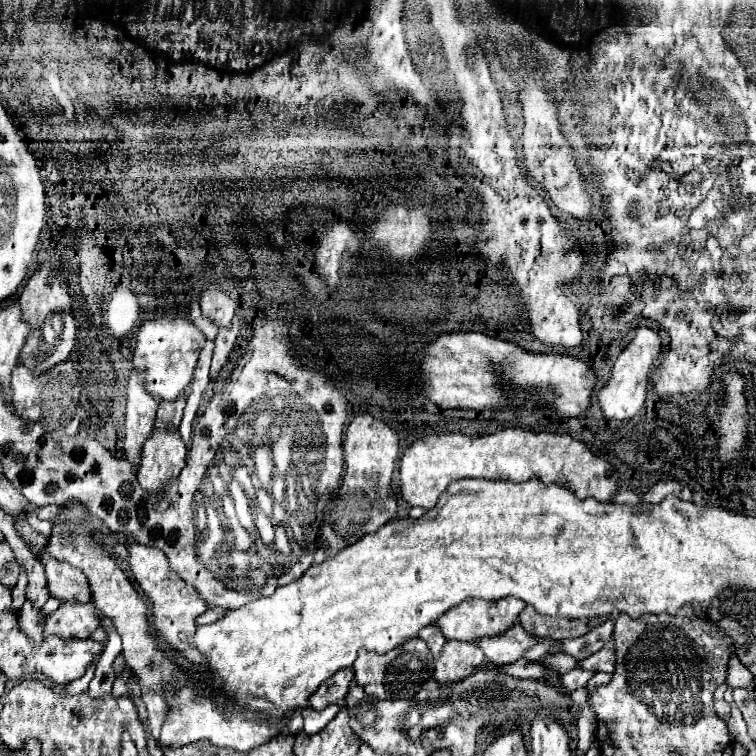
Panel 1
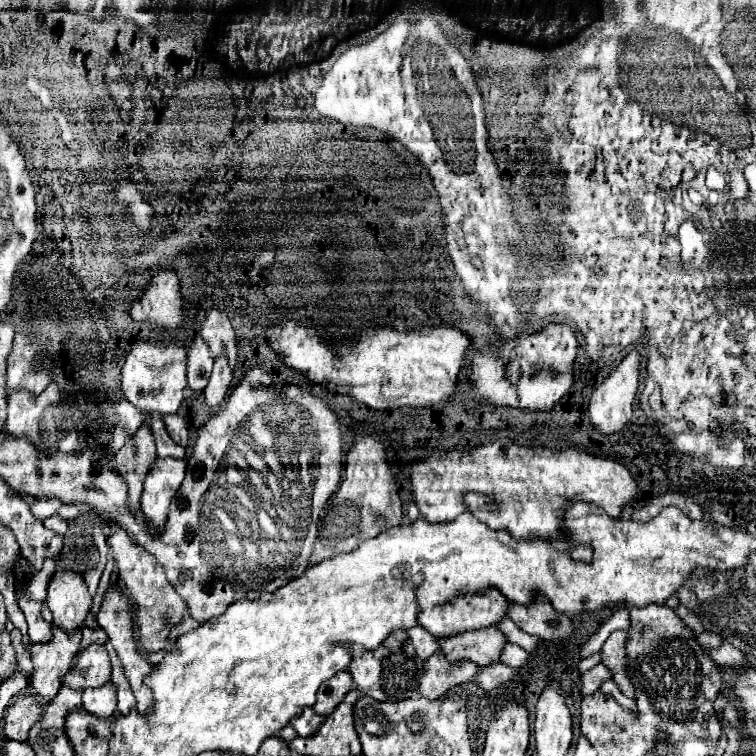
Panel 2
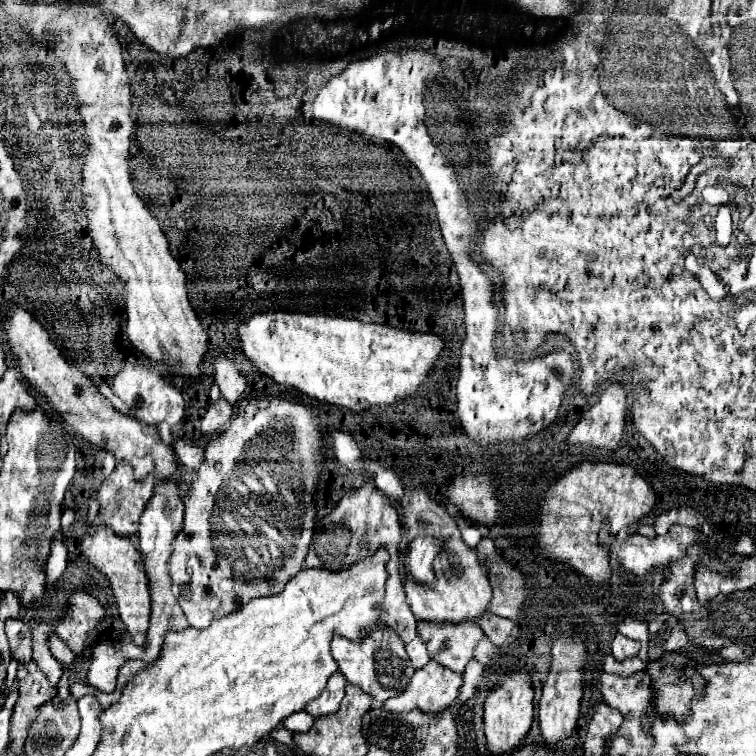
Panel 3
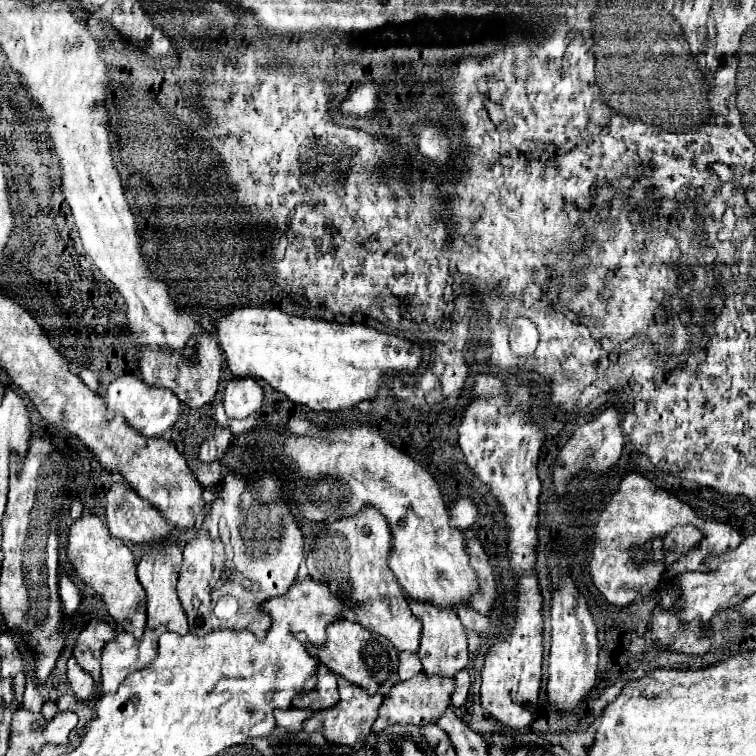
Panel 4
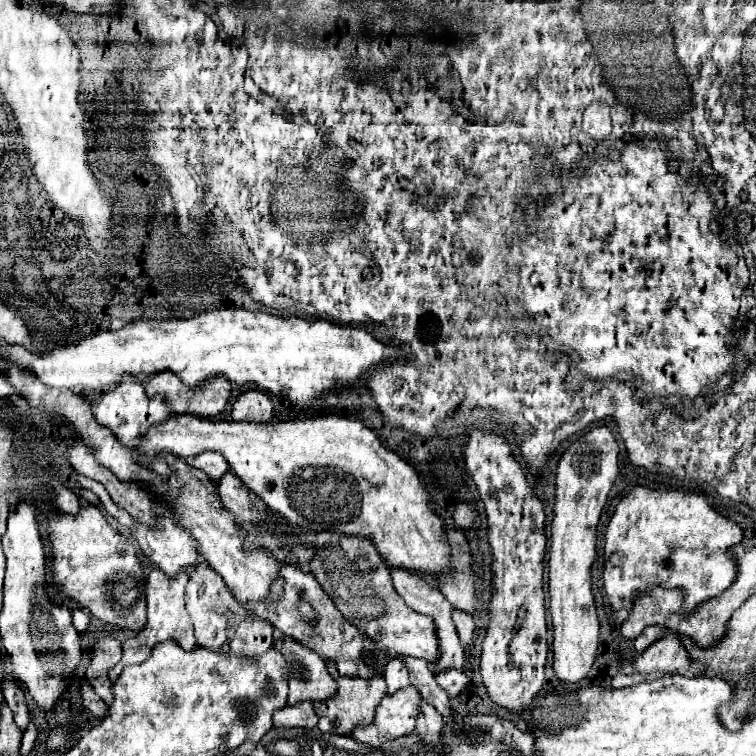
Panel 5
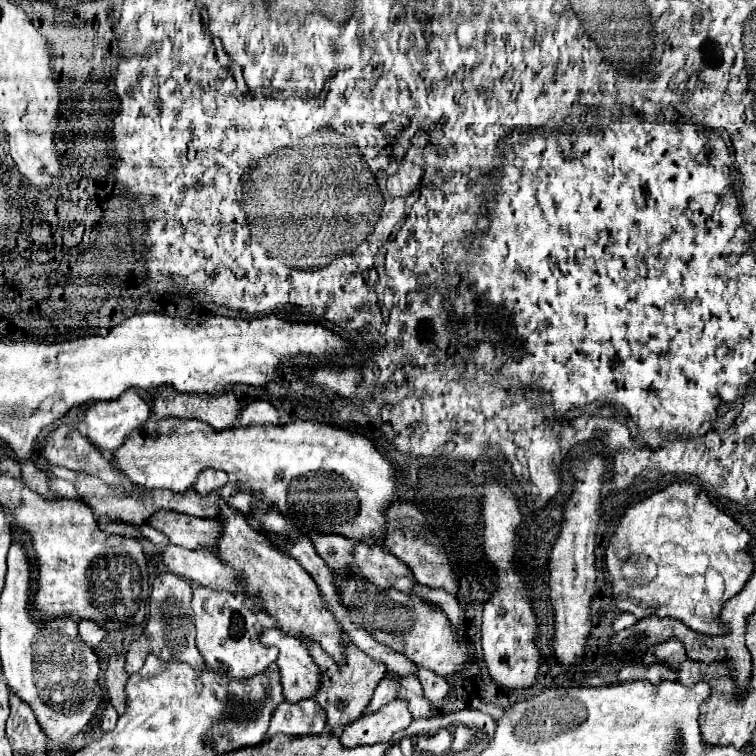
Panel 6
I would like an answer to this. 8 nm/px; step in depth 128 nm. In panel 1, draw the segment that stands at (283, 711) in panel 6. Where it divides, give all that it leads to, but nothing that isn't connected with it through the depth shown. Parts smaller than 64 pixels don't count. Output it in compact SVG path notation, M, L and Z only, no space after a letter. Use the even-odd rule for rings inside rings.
M336 704L328 706L320 712L314 710L314 708L304 708L304 712L302 712L302 716L304 716L304 734L312 736L312 734L320 732L338 712L340 712L340 706L336 706Z

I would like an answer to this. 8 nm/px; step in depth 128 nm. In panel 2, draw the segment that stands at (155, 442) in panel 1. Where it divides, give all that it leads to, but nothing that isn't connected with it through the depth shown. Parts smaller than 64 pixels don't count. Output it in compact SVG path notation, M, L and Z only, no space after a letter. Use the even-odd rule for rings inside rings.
M156 458L152 472L148 472L142 492L142 512L152 530L164 532L170 516L170 502L184 480L184 472L186 460L174 458Z

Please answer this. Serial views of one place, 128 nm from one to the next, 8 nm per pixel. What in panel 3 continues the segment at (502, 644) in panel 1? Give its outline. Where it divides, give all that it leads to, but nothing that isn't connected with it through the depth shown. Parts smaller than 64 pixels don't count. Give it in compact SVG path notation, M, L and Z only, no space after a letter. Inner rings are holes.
M418 622L418 636L424 640L432 660L462 674L464 666L474 658L472 650L484 632L476 622Z

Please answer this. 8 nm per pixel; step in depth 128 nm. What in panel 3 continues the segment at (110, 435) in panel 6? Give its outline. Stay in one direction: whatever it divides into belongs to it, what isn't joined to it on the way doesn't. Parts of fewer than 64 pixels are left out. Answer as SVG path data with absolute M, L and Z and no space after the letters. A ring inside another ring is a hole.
M128 362L112 380L112 392L130 408L132 416L144 424L152 424L158 426L160 422L168 422L168 424L178 424L184 416L184 398L182 398L182 390L176 388L176 384L168 384L168 380L164 380L164 376L154 374L152 370L148 370L148 366L140 364L140 362Z

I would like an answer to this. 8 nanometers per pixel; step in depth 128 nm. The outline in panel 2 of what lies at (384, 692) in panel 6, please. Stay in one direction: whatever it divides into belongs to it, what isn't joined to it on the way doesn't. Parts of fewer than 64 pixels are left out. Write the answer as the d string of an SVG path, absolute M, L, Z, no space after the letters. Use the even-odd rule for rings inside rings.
M414 626L414 628L408 630L408 638L414 644L416 656L420 660L428 660L436 652L436 640L434 640L434 636L428 630L424 630L420 626Z

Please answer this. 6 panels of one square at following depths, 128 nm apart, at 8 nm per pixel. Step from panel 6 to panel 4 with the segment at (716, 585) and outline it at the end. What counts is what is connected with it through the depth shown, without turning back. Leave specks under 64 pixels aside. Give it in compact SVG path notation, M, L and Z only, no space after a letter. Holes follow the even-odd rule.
M626 474L624 480L620 482L620 490L610 498L608 506L600 512L598 524L594 528L596 542L592 550L592 562L590 562L590 574L596 584L596 588L606 596L606 600L614 606L628 606L636 596L646 596L648 592L654 592L662 582L670 582L672 578L690 572L690 570L700 570L700 572L710 572L710 568L704 564L706 556L710 552L726 552L728 548L736 548L742 542L742 536L724 522L712 520L700 512L694 512L688 504L680 502L676 496L668 494L666 490L650 484L644 476L640 474ZM692 524L696 526L704 538L700 546L688 550L674 566L666 570L664 560L656 562L652 558L638 560L634 556L634 548L644 548L648 542L654 538L664 538L674 526L686 526Z

